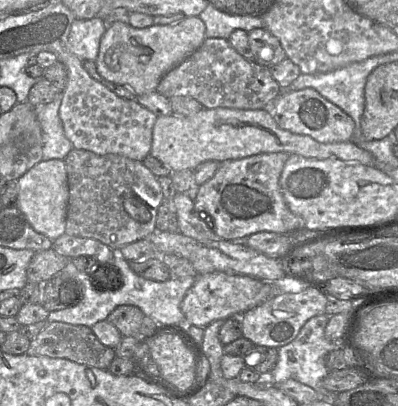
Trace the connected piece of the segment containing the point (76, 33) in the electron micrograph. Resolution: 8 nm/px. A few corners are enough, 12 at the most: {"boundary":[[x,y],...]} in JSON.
{"boundary":[[100,17],[75,18],[69,50],[96,61],[107,24]]}

